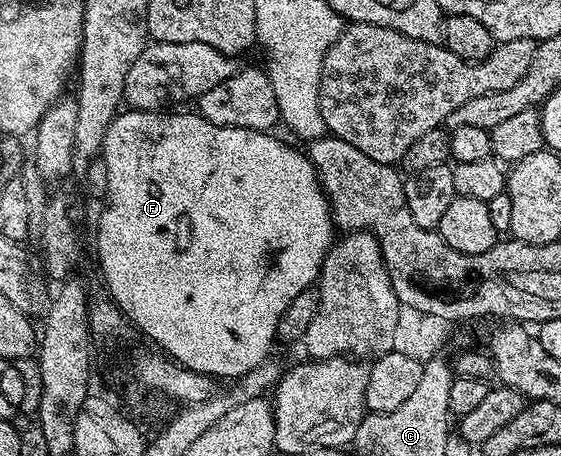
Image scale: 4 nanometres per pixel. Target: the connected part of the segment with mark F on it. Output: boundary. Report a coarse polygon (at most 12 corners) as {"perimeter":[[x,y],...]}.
{"perimeter":[[196,111],[107,129],[98,265],[237,379],[336,226],[309,156]]}

